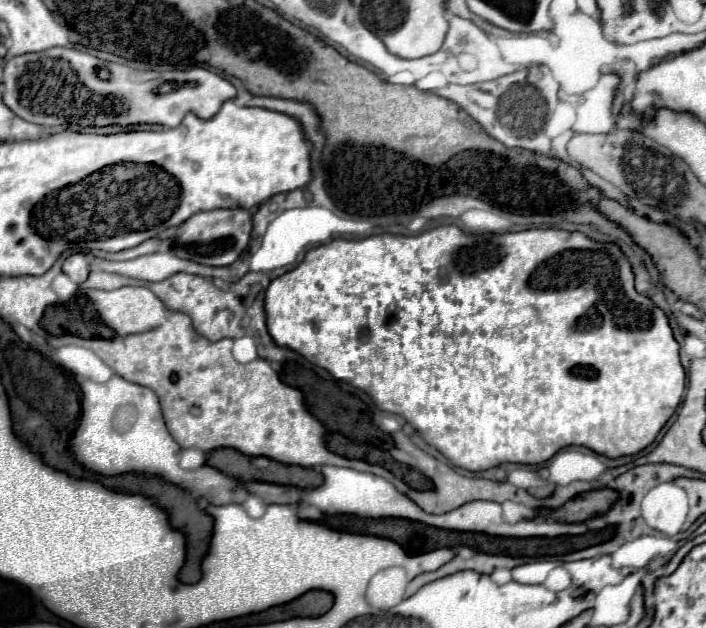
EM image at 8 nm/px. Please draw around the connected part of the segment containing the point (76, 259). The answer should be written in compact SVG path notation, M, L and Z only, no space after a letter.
M73 253L65 259L63 263L63 271L75 281L75 283L83 283L89 277L91 265L89 265L89 257L85 253Z

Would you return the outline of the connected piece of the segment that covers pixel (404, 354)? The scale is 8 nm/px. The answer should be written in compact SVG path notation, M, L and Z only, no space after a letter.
M443 225L443 227L437 227L433 231L425 231L421 235L415 235L415 237L413 235L411 237L403 237L403 235L373 235L373 237L365 237L365 239L333 239L331 243L325 243L325 245L309 249L305 253L303 261L293 271L289 271L283 277L277 277L277 279L271 281L271 285L267 289L265 311L267 311L269 333L271 333L271 337L273 337L273 341L277 345L289 347L289 349L297 351L307 361L311 361L311 363L327 369L335 379L341 379L341 381L345 381L345 383L349 383L349 385L365 391L381 411L401 415L405 421L411 423L413 429L417 429L421 433L421 437L425 439L425 443L429 443L439 453L443 453L453 465L469 469L469 471L487 471L487 469L497 467L501 463L525 463L525 465L545 463L559 449L563 449L567 445L583 445L583 447L589 447L591 451L595 451L599 455L613 457L613 459L615 457L623 457L623 455L635 455L641 449L645 449L649 443L655 441L657 433L665 425L665 419L669 419L675 413L675 409L677 409L685 395L686 374L683 365L679 363L679 343L673 337L673 331L669 327L669 321L667 321L665 313L659 307L655 307L651 299L647 299L645 295L639 295L635 291L631 265L629 265L629 261L625 259L625 255L621 253L621 249L617 245L595 243L595 241L591 241L589 237L585 237L579 231L567 233L567 231L559 231L559 229L527 229L527 231L503 233L503 235L465 235L457 225Z

